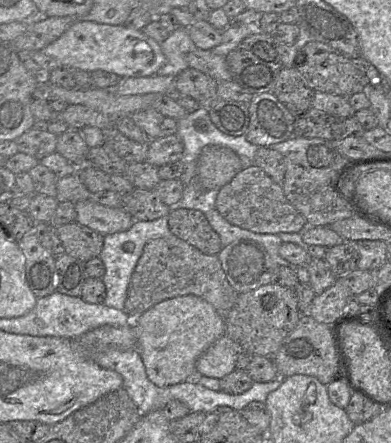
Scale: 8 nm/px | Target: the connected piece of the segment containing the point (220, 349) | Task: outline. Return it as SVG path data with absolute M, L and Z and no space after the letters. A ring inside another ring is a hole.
M224 334L198 358L196 374L221 379L236 369L238 354L237 344Z

